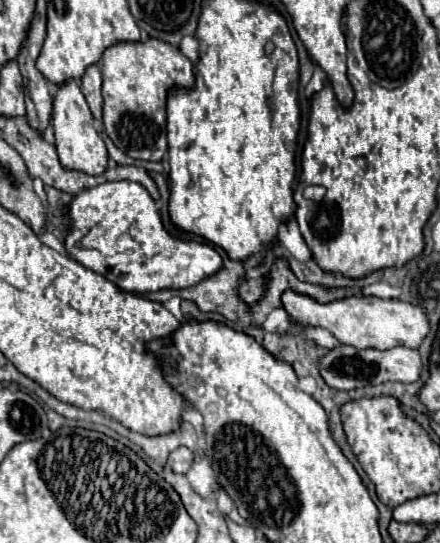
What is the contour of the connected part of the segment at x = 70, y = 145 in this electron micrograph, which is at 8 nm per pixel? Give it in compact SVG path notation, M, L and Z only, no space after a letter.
M65 80L57 86L53 98L53 120L51 126L55 130L55 148L59 154L59 162L67 166L67 170L81 170L85 174L101 174L107 168L107 148L93 126L91 110L83 98L77 80Z

